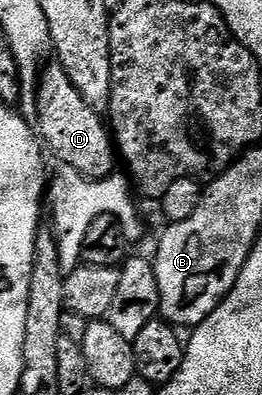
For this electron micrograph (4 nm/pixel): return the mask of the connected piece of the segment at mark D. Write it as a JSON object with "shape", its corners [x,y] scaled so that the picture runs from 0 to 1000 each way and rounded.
{"shape":[[[225,157],[191,162],[156,180],[145,220],[130,235],[137,294],[153,301],[153,324],[145,314],[149,342],[160,347],[179,382],[187,387],[198,382],[233,405],[225,410],[233,418],[271,425],[279,435],[302,435],[313,446],[332,446],[340,458],[393,458],[401,451],[424,448],[435,435],[435,428],[427,428],[427,395],[435,405],[431,347],[420,342],[385,286],[363,284],[340,268],[328,248],[298,228],[298,218],[282,218],[282,208],[267,203],[267,187],[252,182],[240,165]]]}

